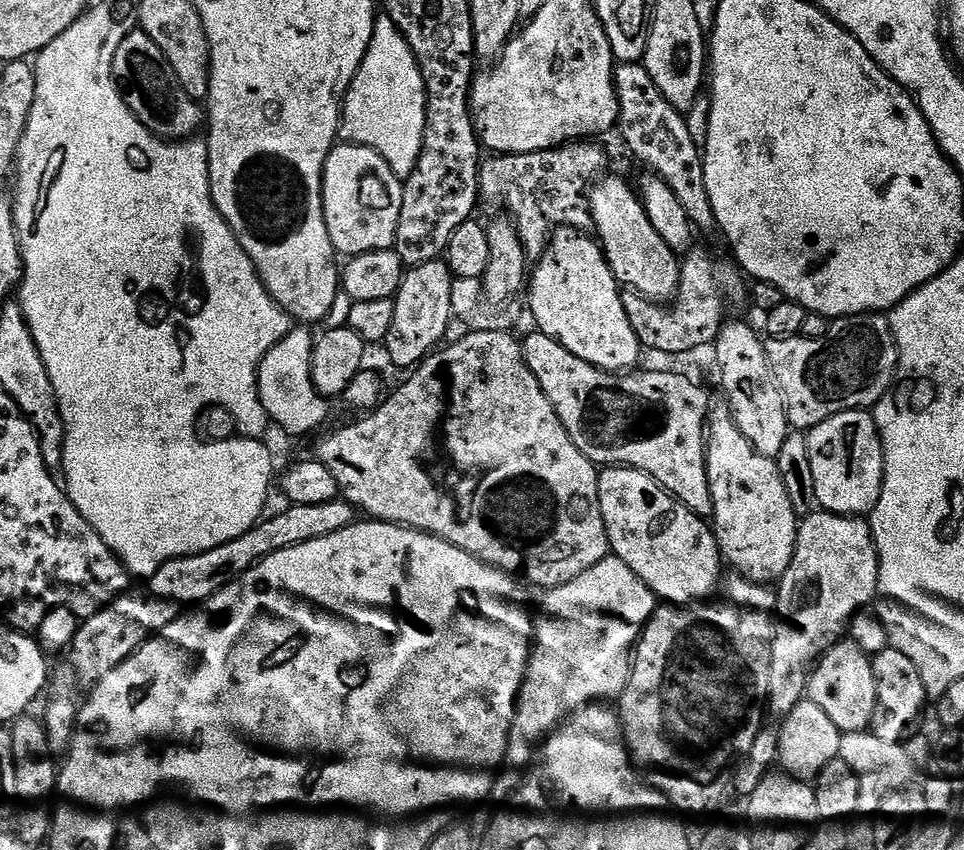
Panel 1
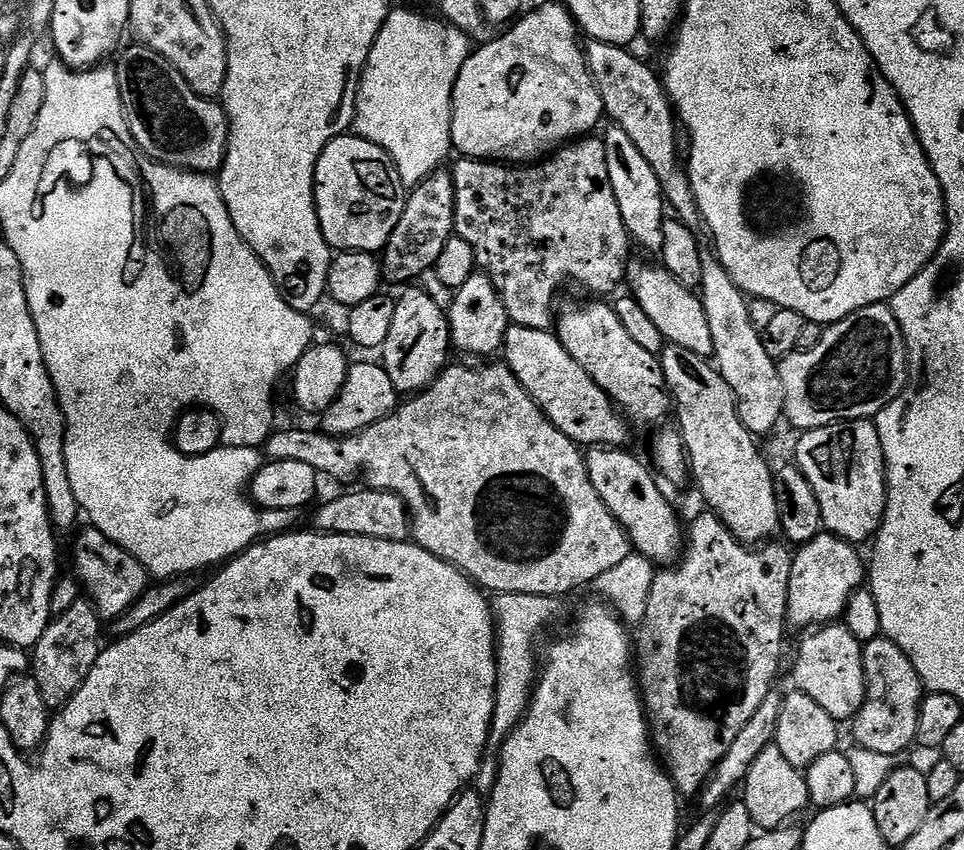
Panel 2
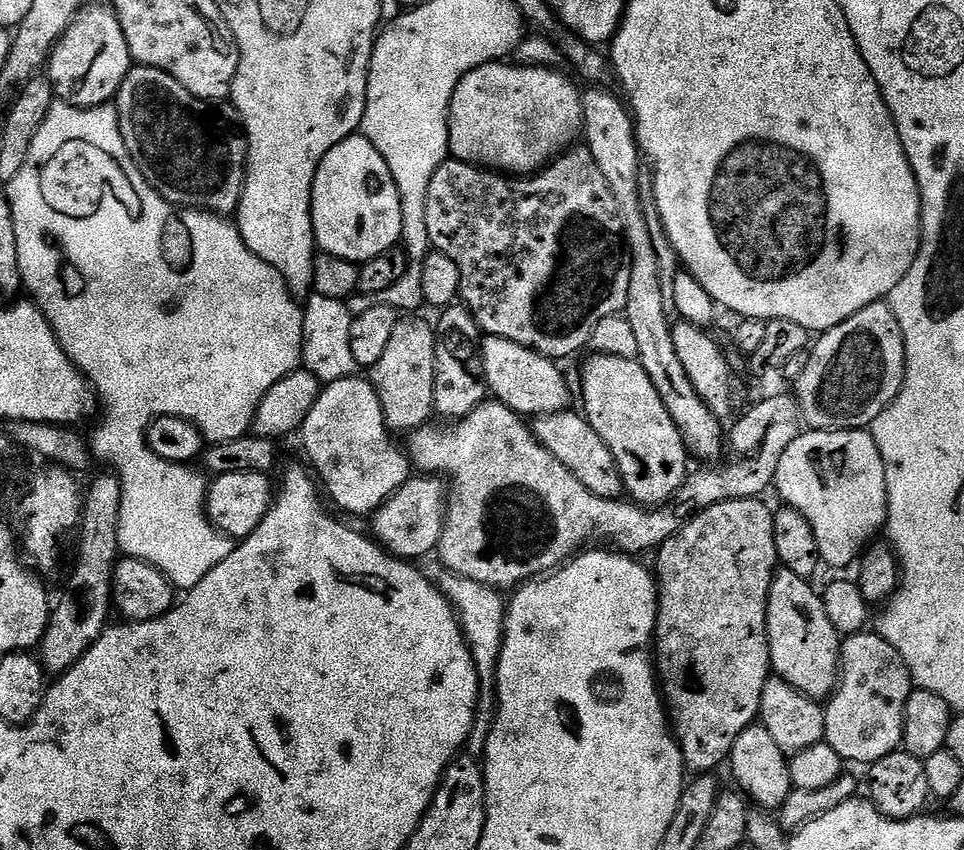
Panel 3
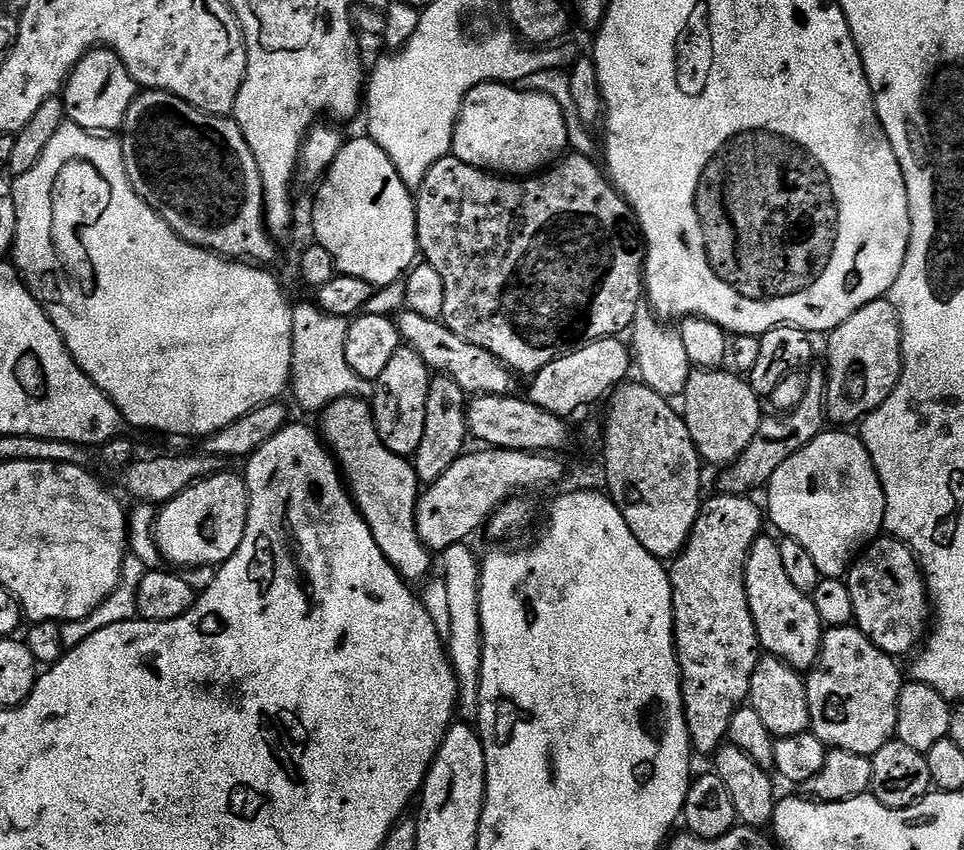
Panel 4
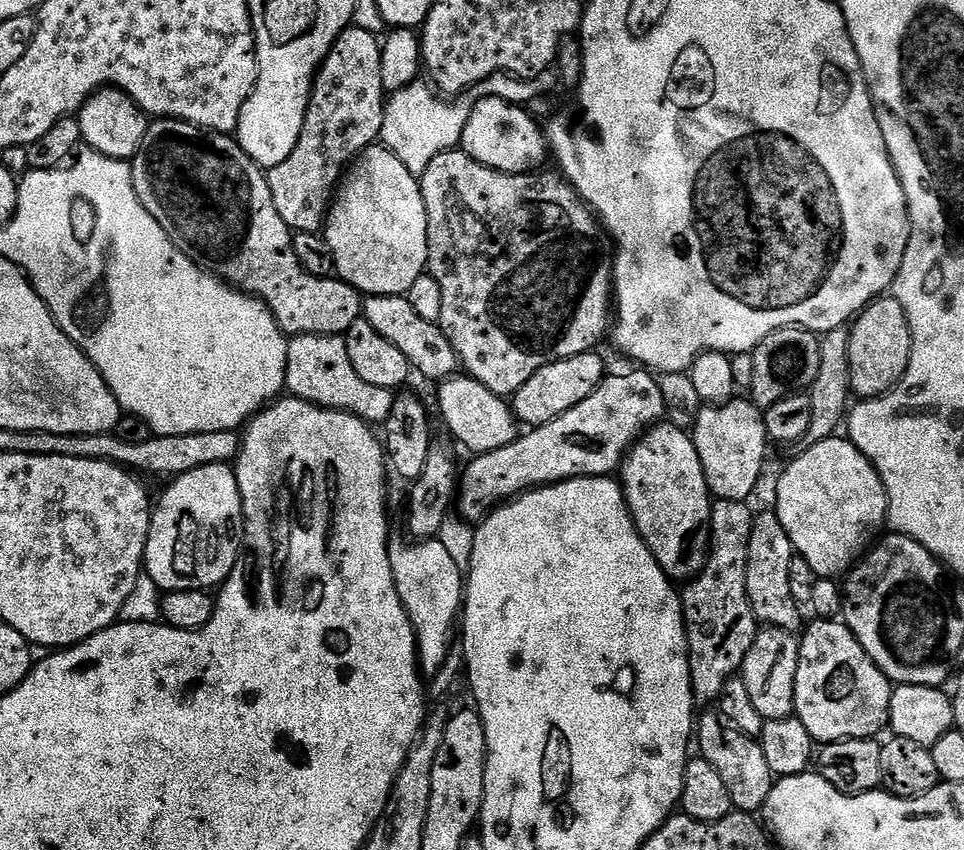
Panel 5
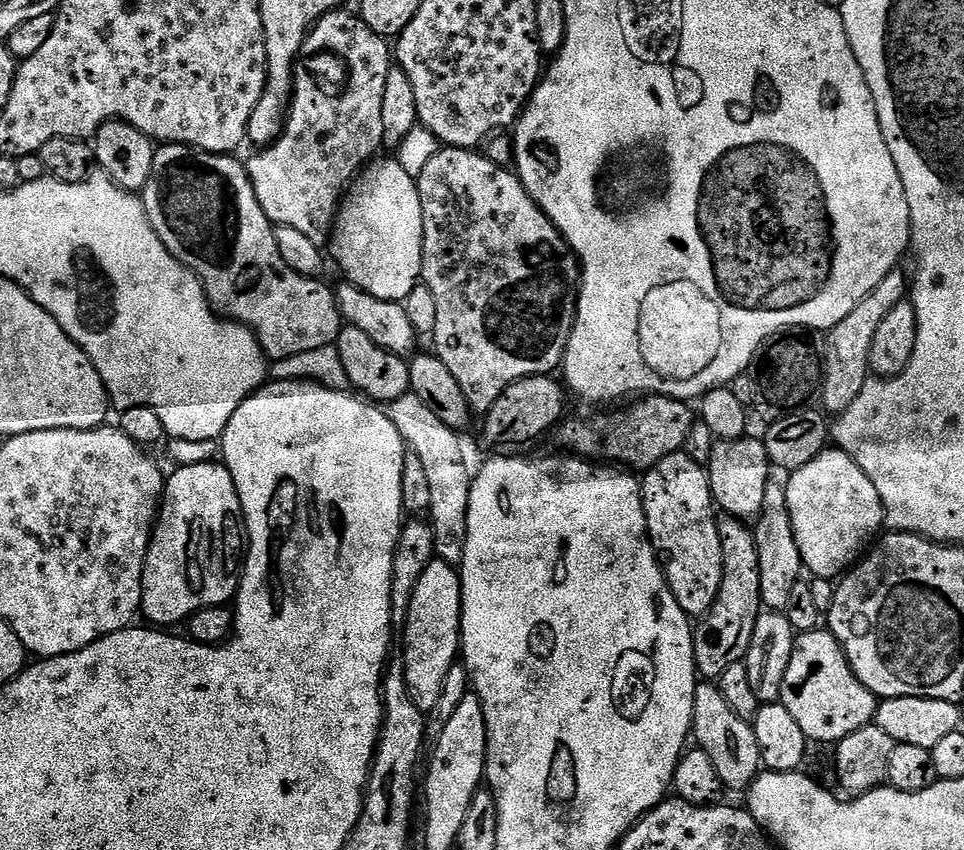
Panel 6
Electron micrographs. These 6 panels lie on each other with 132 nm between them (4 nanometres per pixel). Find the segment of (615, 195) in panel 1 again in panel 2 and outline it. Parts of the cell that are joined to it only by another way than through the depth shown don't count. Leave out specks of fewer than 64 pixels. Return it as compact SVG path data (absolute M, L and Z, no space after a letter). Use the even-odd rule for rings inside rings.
M629 263L626 280L629 285L632 283L631 295L640 303L642 310L646 310L646 318L658 326L669 345L685 348L705 358L713 355L714 338L710 334L710 322L706 322L706 310L693 289L678 282L678 278L659 263Z

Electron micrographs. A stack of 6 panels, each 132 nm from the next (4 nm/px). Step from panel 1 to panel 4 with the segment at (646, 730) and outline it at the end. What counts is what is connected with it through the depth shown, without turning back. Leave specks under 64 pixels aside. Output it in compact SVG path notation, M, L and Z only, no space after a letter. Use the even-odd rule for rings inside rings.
M716 494L712 501L700 509L690 538L679 556L670 564L672 577L672 617L676 623L676 657L680 663L684 686L684 713L693 749L711 757L728 740L730 722L734 714L748 700L748 691L754 678L756 664L762 649L756 637L754 618L746 594L746 566L748 552L762 534L766 516L748 496Z

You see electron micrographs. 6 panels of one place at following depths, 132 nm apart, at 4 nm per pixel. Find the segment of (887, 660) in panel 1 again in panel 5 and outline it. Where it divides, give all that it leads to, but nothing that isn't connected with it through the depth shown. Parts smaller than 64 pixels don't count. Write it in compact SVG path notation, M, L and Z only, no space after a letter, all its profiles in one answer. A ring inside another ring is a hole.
M813 619L813 624L803 629L800 636L800 657L798 658L798 678L794 678L794 702L796 710L795 719L802 722L802 726L806 726L806 730L810 730L813 741L819 742L821 745L833 744L839 740L867 740L869 738L879 737L880 731L885 731L888 715L890 714L890 698L892 697L892 689L894 687L891 680L886 678L886 674L882 674L882 670L878 670L878 666L870 658L870 654L866 654L866 650L862 650L862 646L858 642L856 635L851 632L847 624L839 619L821 620Z

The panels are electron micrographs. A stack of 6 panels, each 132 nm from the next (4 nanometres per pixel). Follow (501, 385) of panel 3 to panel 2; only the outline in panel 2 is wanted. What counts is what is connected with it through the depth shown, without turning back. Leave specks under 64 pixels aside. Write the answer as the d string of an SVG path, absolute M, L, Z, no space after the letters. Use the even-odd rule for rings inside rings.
M512 324L504 336L503 359L518 382L534 398L534 402L546 414L546 418L562 434L566 434L578 446L623 445L626 421L614 407L609 396L570 358L555 331L543 328L534 330Z

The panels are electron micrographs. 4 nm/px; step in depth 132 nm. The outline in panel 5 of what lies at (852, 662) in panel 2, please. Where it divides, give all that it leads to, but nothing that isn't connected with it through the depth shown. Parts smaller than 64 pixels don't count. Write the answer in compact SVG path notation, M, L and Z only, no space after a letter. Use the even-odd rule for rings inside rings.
M775 511L755 513L750 534L750 554L746 566L746 590L752 613L761 625L769 628L781 628L787 632L799 633L801 605L796 603L794 594L790 594L790 562L794 549L782 522Z

